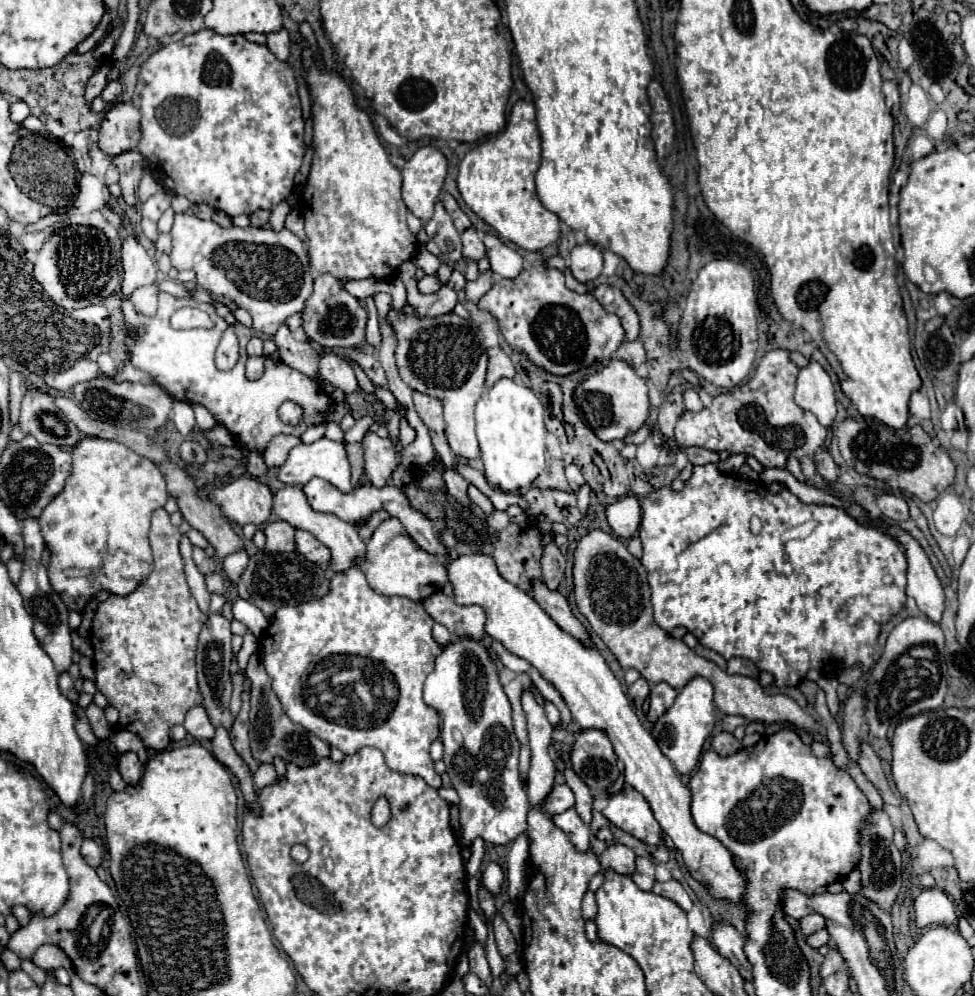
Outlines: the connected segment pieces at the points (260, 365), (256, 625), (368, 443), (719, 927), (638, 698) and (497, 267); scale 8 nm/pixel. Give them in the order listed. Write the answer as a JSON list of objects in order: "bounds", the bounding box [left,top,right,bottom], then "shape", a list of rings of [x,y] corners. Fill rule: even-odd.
[{"bounds":[247,356,265,380],"shape":[[[263,356],[247,360],[247,378],[249,380],[257,380],[259,376],[263,376],[263,370],[265,370],[265,358]]]},{"bounds":[233,598,269,638],"shape":[[[237,598],[235,602],[233,602],[233,616],[239,620],[239,622],[243,622],[257,638],[263,634],[263,630],[267,628],[267,624],[269,624],[269,620],[267,620],[267,616],[263,616],[263,612],[255,606],[255,604],[251,604],[251,602],[247,602],[247,600],[243,600],[243,598]]]},{"bounds":[361,430,399,486],"shape":[[[367,430],[361,446],[365,454],[365,476],[373,486],[385,486],[399,464],[393,442],[389,438],[379,438],[375,432]]]},{"bounds":[711,922,751,978],"shape":[[[713,922],[711,942],[715,944],[715,948],[719,950],[721,956],[729,958],[731,964],[735,964],[739,968],[743,978],[751,978],[751,964],[743,952],[743,944],[745,944],[743,934],[739,934],[731,924]]]},{"bounds":[629,678,649,708],"shape":[[[639,678],[633,686],[629,686],[629,696],[631,696],[633,704],[637,708],[641,708],[643,702],[647,700],[647,696],[649,696],[649,684],[647,684],[647,680],[645,678]]]},{"bounds":[483,234,523,278],"shape":[[[487,234],[483,238],[487,248],[487,258],[491,262],[491,272],[503,278],[515,278],[523,270],[523,258],[517,250],[509,248],[501,238],[495,234]]]}]

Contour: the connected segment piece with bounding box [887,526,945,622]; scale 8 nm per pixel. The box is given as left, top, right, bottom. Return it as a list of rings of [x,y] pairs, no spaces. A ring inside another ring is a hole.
[[[887,526],[887,534],[897,538],[907,548],[907,596],[917,600],[919,610],[927,618],[931,618],[933,622],[941,622],[945,594],[927,554],[919,546],[919,542],[911,538],[907,532],[895,526]]]

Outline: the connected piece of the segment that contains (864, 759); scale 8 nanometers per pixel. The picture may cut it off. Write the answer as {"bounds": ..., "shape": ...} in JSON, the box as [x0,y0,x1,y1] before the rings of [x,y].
{"bounds":[857,742,899,806],"shape":[[[861,742],[861,754],[859,754],[859,760],[857,760],[859,768],[863,770],[863,774],[873,782],[873,786],[879,790],[879,794],[883,796],[885,804],[891,804],[891,806],[899,806],[899,800],[897,796],[891,792],[889,788],[889,782],[885,778],[885,772],[881,768],[881,760],[879,756],[873,752],[873,748],[867,744],[867,742]]]}

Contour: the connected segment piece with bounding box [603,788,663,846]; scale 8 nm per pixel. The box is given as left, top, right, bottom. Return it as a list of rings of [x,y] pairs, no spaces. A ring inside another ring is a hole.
[[[635,788],[611,796],[607,808],[603,810],[603,816],[607,816],[623,832],[649,846],[661,844],[663,830],[659,828],[659,822],[655,820],[645,796],[639,796]]]

